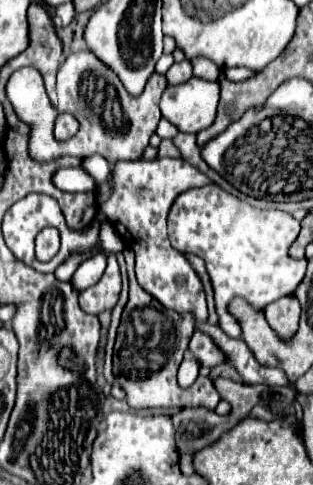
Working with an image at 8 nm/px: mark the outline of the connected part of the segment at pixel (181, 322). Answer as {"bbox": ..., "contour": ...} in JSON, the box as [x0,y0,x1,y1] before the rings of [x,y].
{"bbox":[114,249,220,410],"contour":[[[124,249],[124,257],[130,275],[130,299],[126,311],[122,313],[122,323],[114,347],[114,375],[120,387],[126,391],[128,405],[132,409],[203,406],[214,410],[220,401],[220,395],[210,377],[198,377],[194,385],[186,389],[176,383],[176,371],[188,349],[188,339],[194,335],[196,317],[180,315],[160,305],[137,282],[132,249]]]}

